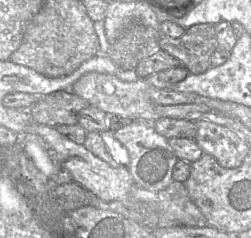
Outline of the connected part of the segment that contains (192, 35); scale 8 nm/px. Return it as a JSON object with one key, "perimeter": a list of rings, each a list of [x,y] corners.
{"perimeter":[[[215,24],[193,25],[178,38],[161,36],[159,47],[178,59],[189,73],[203,73],[210,67],[211,55],[218,50]]]}

